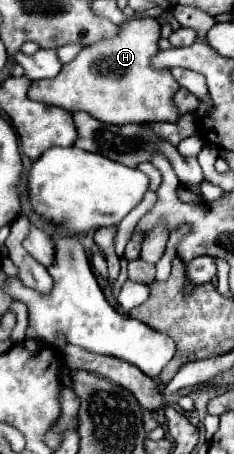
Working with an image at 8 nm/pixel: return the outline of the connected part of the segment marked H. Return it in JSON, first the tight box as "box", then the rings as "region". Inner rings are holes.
{"box":[29,18,181,124],"region":[[[141,18],[141,20],[131,20],[127,24],[121,24],[121,34],[115,36],[113,40],[101,40],[85,46],[77,54],[77,58],[65,64],[55,78],[33,82],[29,88],[29,98],[43,104],[65,108],[69,112],[87,112],[105,124],[129,124],[129,122],[145,124],[153,120],[177,122],[181,118],[181,112],[177,110],[173,98],[175,92],[179,90],[179,84],[175,82],[171,70],[153,70],[149,66],[151,56],[159,52],[157,46],[159,38],[161,38],[161,26],[157,24],[155,18]]]}

